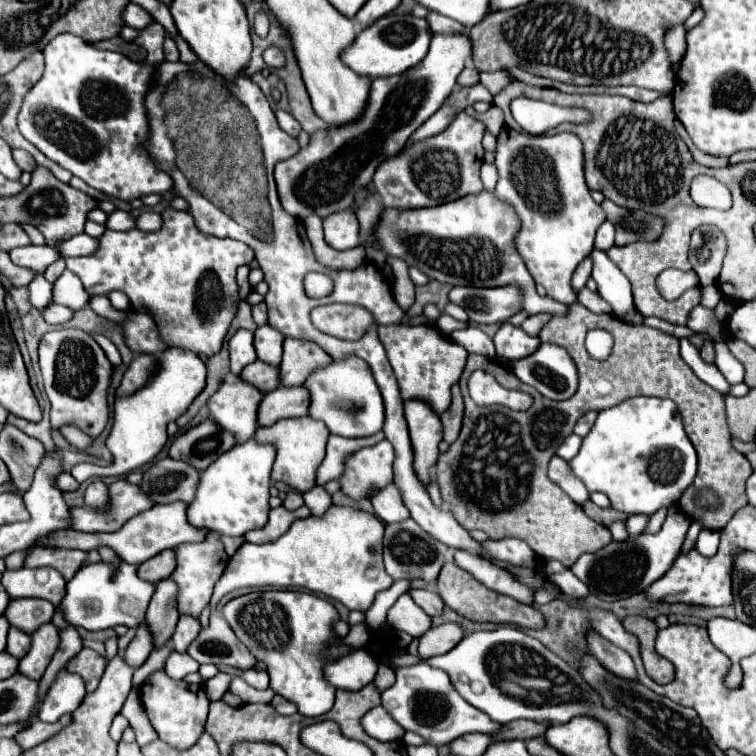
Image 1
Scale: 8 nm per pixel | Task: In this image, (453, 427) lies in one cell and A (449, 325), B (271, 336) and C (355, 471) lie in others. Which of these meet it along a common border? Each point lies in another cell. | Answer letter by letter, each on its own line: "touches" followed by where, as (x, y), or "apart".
A: apart
B: apart
C: apart

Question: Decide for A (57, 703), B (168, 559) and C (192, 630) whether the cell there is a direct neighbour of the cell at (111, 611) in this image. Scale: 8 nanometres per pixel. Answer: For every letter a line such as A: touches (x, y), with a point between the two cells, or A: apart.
A: apart
B: touches (142, 578)
C: apart

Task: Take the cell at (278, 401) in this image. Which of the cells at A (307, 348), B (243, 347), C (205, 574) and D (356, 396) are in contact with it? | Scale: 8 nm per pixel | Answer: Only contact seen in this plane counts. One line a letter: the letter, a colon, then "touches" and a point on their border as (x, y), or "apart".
A: touches (290, 386)
B: apart
C: apart
D: touches (308, 399)

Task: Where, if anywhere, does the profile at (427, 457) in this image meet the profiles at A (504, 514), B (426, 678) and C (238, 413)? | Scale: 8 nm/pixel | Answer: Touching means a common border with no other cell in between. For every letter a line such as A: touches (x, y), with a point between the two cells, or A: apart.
A: touches (436, 462)
B: apart
C: apart

